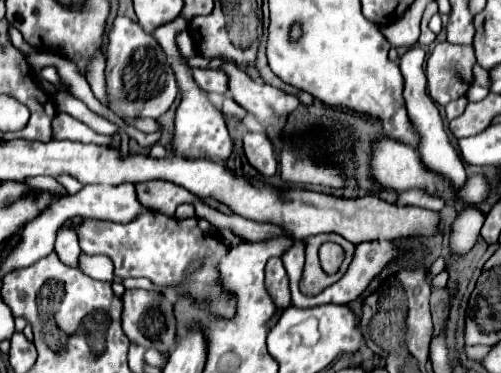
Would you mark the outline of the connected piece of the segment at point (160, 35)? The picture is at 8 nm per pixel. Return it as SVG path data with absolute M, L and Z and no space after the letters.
M179 16L179 18L171 20L171 22L165 22L163 26L157 26L153 30L155 40L161 44L165 54L173 60L173 72L175 72L179 88L181 88L181 104L177 108L175 136L173 136L169 152L179 154L179 158L207 158L211 162L227 164L227 160L233 154L233 140L231 140L231 136L227 132L223 112L209 100L207 92L203 92L197 86L197 82L191 76L191 68L185 62L185 56L179 52L179 46L177 46L175 40L177 40L177 34L181 34L183 30L187 30L187 20L183 16Z

